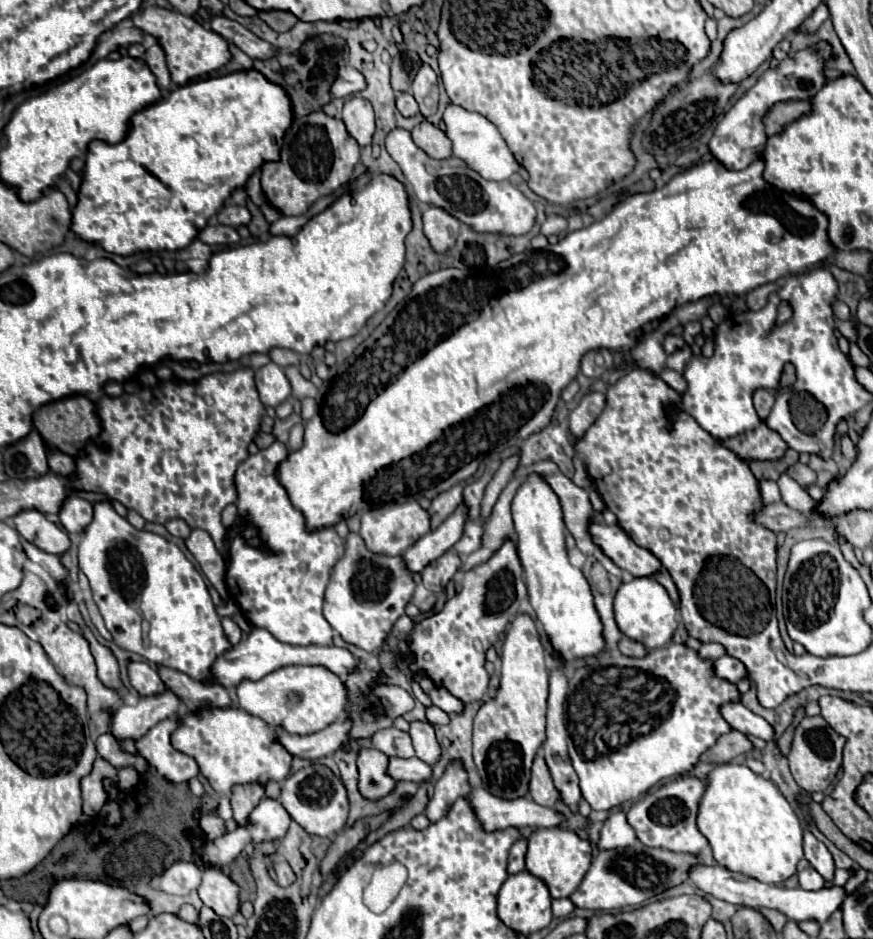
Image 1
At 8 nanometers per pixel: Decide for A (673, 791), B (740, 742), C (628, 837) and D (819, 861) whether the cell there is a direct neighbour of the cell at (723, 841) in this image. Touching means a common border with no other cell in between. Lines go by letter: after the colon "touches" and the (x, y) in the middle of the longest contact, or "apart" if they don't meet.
A: touches (697, 815)
B: touches (725, 762)
C: apart
D: touches (802, 843)

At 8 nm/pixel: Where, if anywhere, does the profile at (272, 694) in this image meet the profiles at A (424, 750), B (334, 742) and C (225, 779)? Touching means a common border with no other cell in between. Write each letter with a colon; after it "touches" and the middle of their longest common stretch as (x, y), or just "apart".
A: apart
B: touches (313, 731)
C: touches (258, 717)

